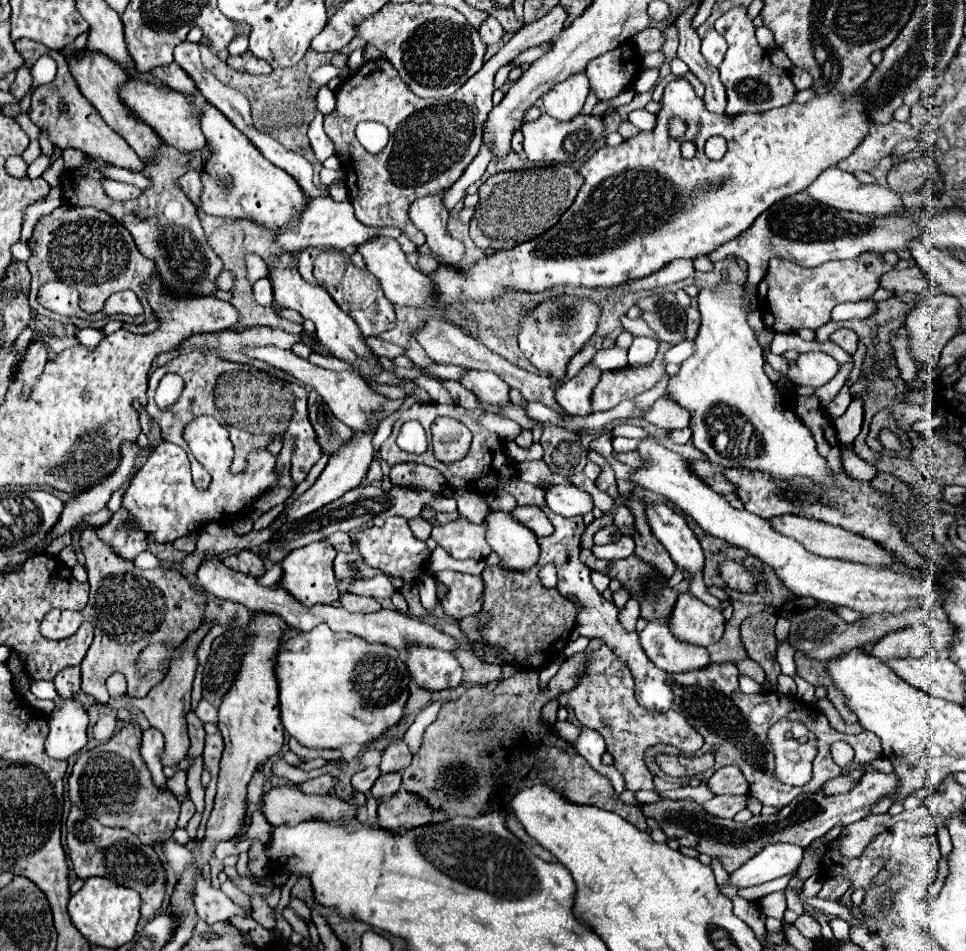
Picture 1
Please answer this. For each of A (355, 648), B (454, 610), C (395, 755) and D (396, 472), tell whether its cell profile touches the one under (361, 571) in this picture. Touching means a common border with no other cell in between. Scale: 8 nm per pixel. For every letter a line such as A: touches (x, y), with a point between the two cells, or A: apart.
A: apart
B: apart
C: apart
D: apart

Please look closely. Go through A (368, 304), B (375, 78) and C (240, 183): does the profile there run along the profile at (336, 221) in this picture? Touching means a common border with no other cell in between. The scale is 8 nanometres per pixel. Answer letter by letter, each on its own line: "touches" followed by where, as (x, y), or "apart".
A: touches (321, 246)
B: touches (380, 226)
C: touches (297, 219)

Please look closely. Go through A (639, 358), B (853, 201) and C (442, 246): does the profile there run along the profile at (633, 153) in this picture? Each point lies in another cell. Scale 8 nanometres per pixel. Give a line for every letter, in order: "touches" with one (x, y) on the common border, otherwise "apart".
A: apart
B: touches (820, 174)
C: touches (450, 266)

